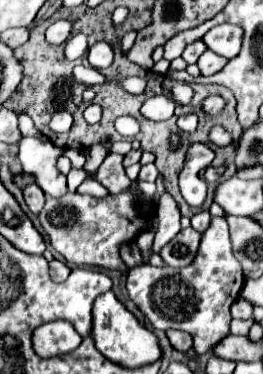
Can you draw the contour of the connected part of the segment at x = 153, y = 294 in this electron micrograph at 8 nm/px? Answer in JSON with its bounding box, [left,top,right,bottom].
[127,217,245,355]

